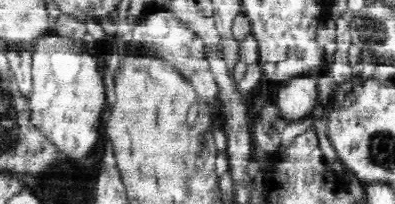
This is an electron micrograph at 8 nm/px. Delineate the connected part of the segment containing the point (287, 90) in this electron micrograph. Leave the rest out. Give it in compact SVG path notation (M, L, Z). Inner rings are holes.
M310 76L292 77L278 89L275 107L289 122L308 117L317 106L320 106L317 83Z

